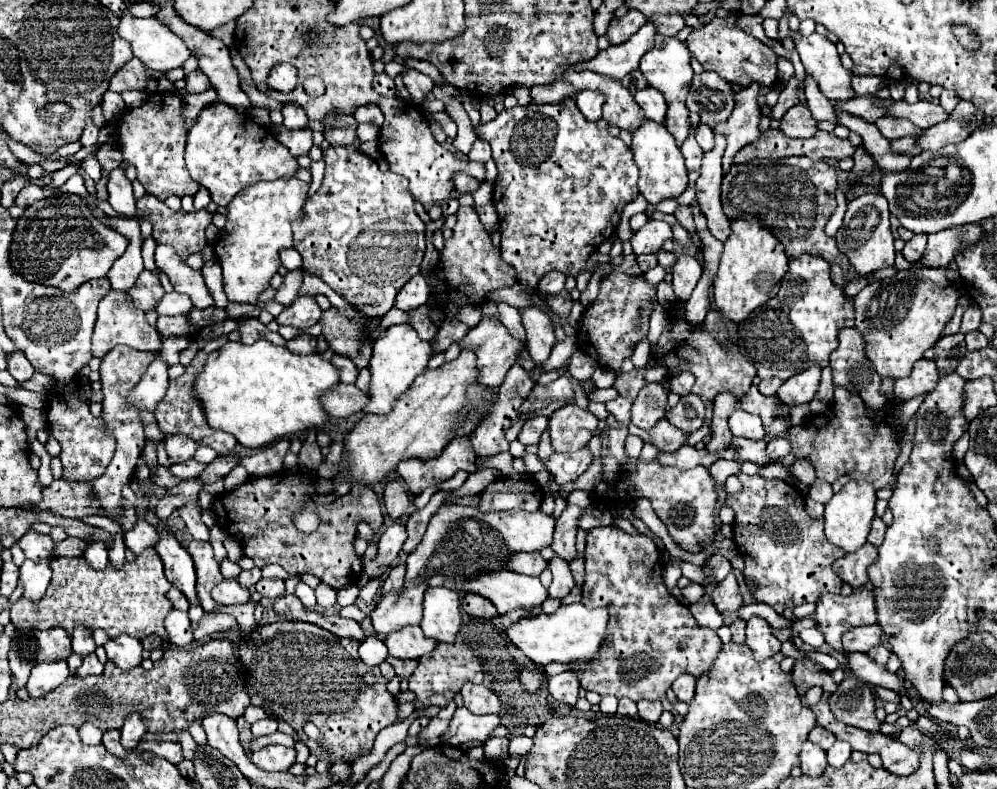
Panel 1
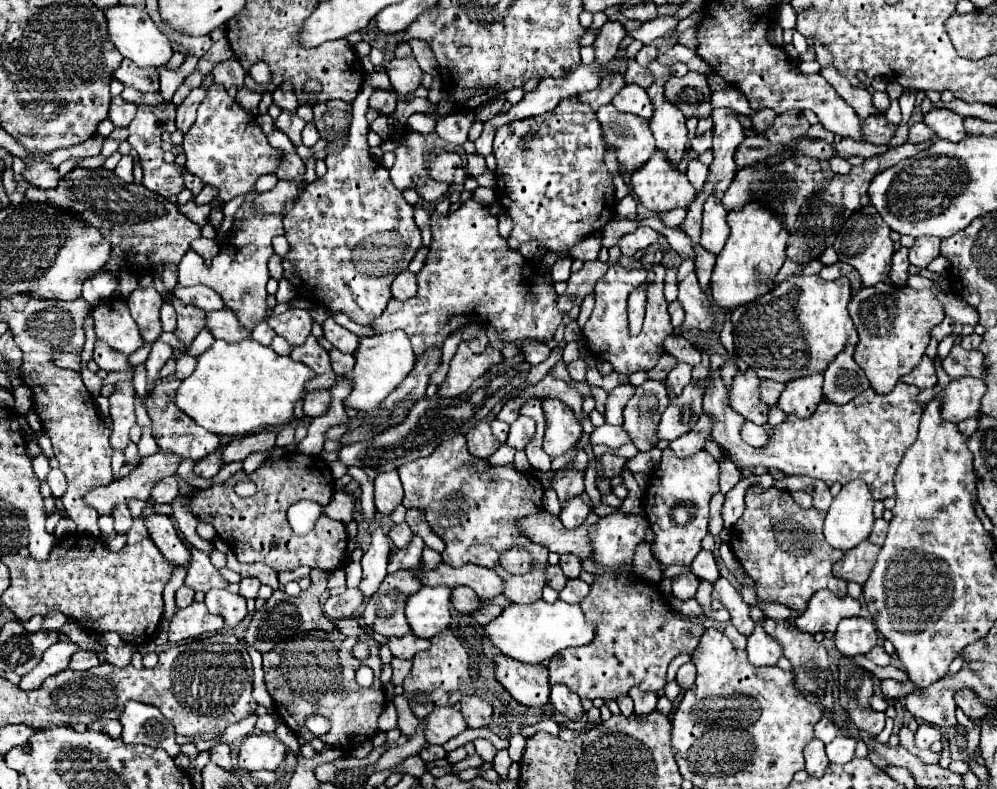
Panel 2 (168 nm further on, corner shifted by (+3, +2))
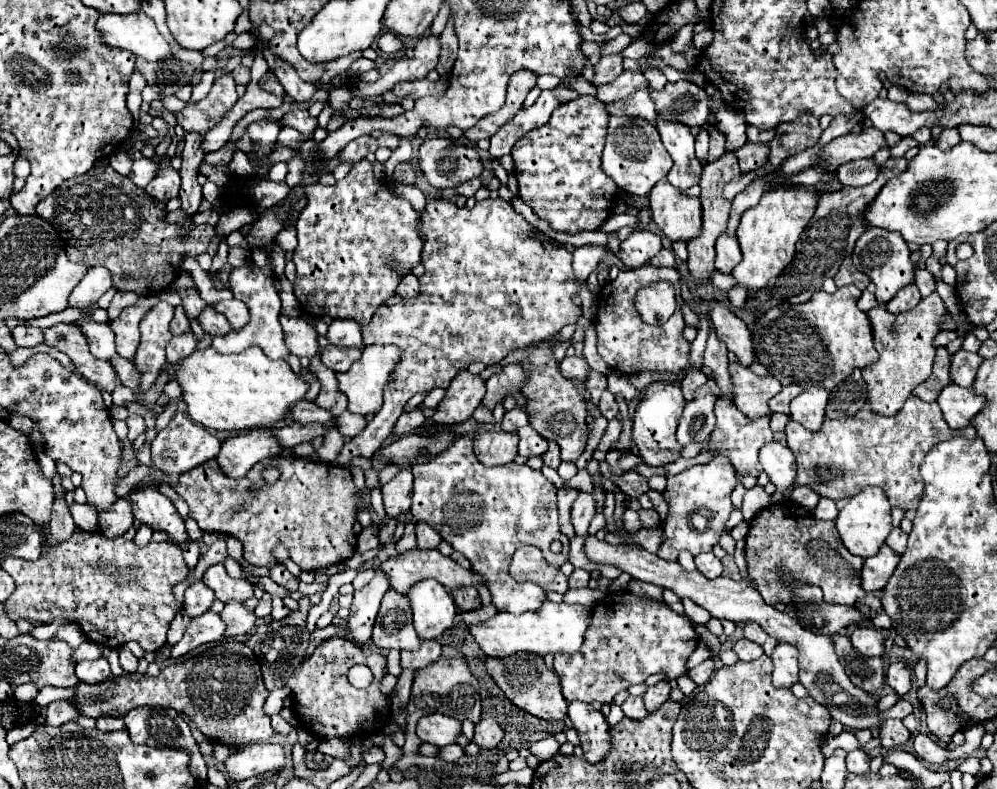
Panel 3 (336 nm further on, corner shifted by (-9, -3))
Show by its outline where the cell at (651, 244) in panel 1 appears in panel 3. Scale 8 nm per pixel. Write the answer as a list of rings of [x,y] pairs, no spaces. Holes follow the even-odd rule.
[[[635,229],[625,241],[621,241],[621,251],[617,253],[617,257],[623,261],[627,269],[637,269],[649,263],[649,259],[655,257],[659,251],[661,251],[659,235],[651,231]]]

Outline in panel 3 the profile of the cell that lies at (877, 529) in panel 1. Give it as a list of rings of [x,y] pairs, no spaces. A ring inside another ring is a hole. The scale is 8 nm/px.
[[[893,529],[887,537],[887,545],[895,551],[895,553],[903,553],[907,549],[907,533],[903,533],[901,529]]]

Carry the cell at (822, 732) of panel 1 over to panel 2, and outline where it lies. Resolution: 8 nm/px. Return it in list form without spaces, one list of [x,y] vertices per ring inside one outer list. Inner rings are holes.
[[[821,718],[821,720],[815,724],[815,738],[819,738],[821,742],[829,744],[835,736],[837,736],[837,728],[835,728],[835,724],[833,724],[831,720]]]

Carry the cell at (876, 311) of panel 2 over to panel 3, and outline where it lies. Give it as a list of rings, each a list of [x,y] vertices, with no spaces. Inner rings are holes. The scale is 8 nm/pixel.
[[[931,293],[927,299],[921,299],[917,307],[905,313],[889,313],[883,305],[871,309],[867,315],[873,323],[873,337],[875,337],[875,349],[879,353],[879,361],[863,369],[863,379],[867,383],[867,401],[871,403],[873,413],[877,415],[897,415],[901,411],[903,403],[909,399],[911,391],[929,379],[931,365],[935,357],[933,337],[941,331],[937,325],[937,319],[947,313],[941,297],[937,293]]]

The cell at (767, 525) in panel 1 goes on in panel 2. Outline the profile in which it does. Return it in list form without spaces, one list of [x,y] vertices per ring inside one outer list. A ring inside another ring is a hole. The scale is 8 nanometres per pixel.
[[[751,486],[745,496],[745,506],[747,508],[745,508],[743,516],[737,520],[735,526],[731,526],[729,546],[731,546],[733,554],[737,556],[737,560],[741,562],[741,566],[745,568],[745,572],[751,578],[755,578],[757,598],[761,602],[779,602],[795,612],[805,612],[809,598],[821,588],[829,588],[837,596],[847,596],[847,582],[839,580],[831,574],[833,564],[843,556],[843,552],[831,548],[825,542],[825,536],[823,536],[825,512],[821,512],[817,508],[809,508],[809,510],[799,508],[787,490],[781,490],[775,486],[771,486],[767,490],[759,488],[759,486]]]

